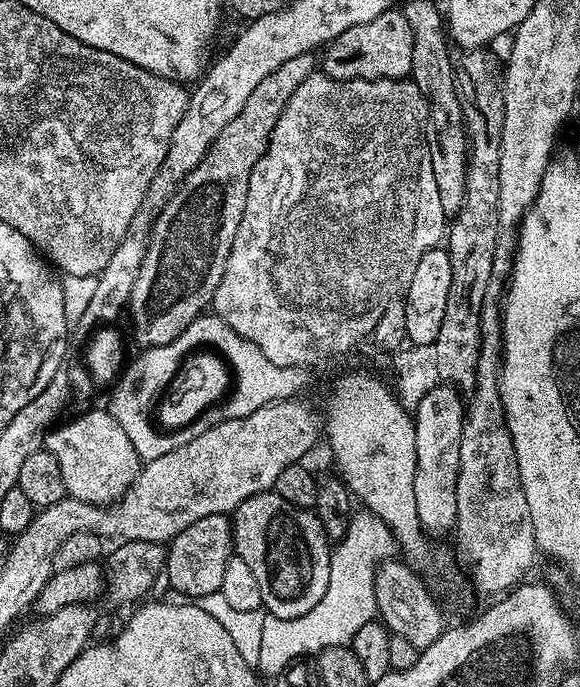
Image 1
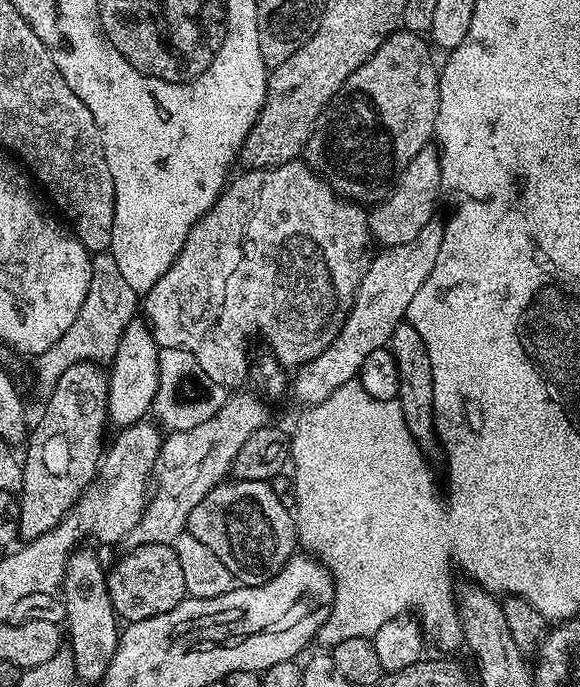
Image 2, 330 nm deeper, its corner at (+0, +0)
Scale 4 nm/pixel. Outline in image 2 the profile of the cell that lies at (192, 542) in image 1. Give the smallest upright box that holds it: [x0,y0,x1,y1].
[107,544,188,621]

